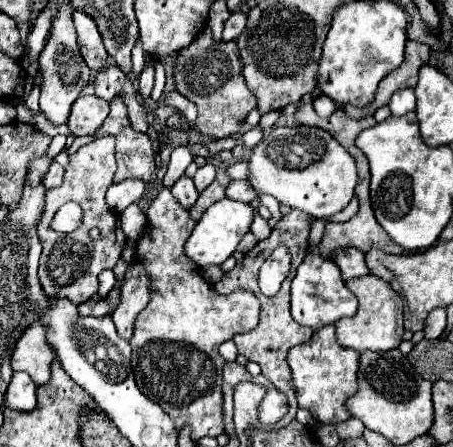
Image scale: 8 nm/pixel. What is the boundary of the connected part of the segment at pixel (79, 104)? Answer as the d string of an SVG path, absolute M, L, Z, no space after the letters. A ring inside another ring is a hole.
M82 95L74 101L70 117L68 117L68 127L70 133L74 137L82 137L82 135L94 135L104 119L108 117L108 101L98 99L94 95Z

